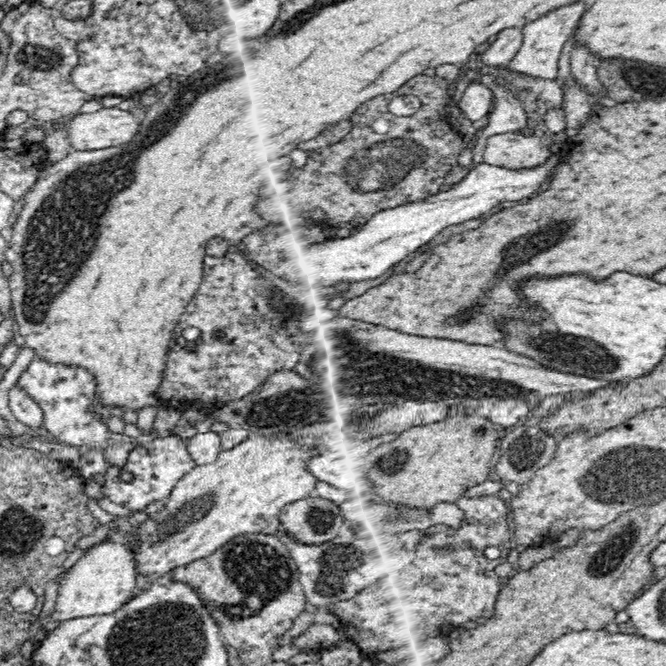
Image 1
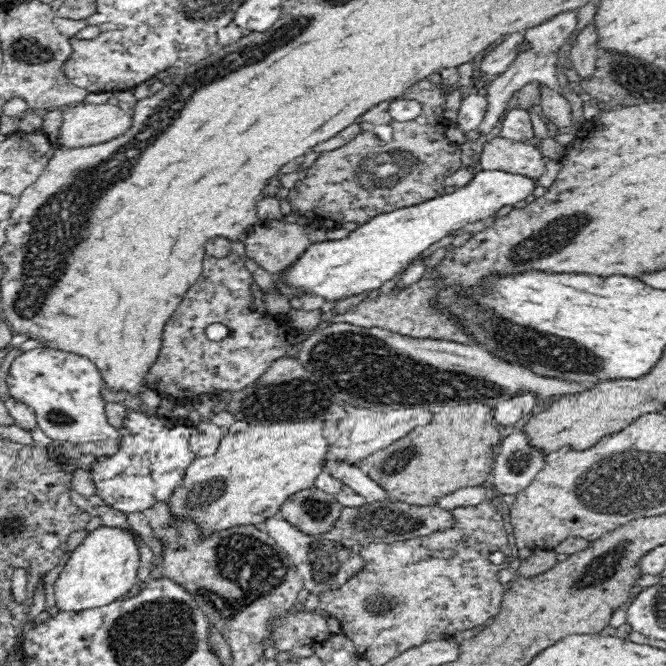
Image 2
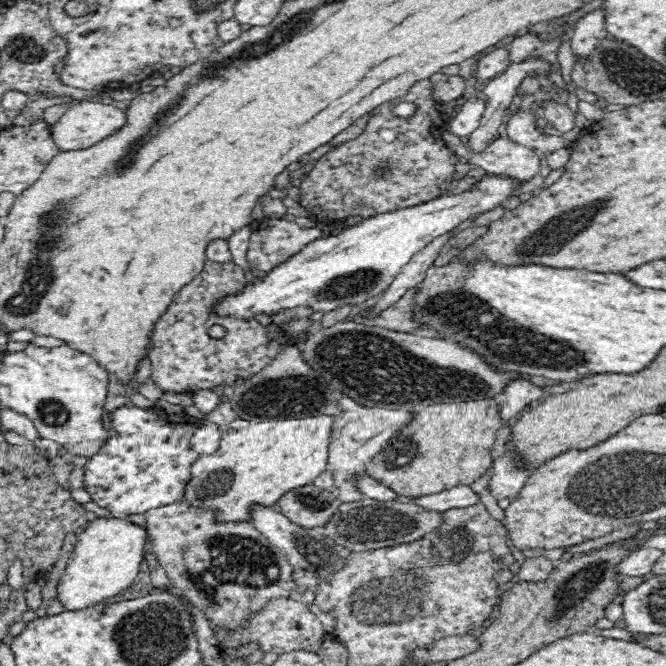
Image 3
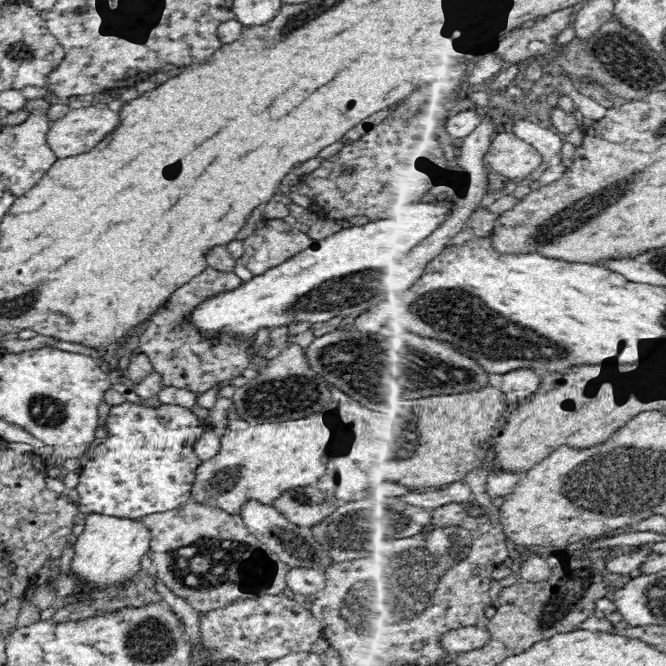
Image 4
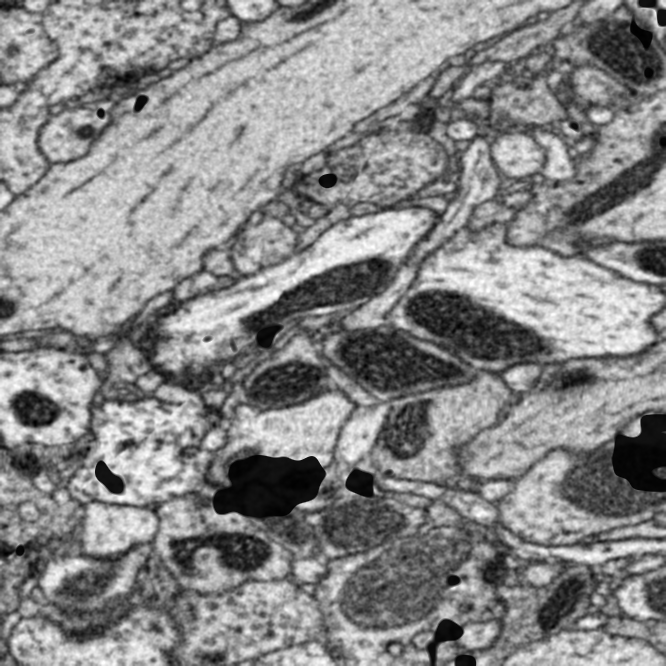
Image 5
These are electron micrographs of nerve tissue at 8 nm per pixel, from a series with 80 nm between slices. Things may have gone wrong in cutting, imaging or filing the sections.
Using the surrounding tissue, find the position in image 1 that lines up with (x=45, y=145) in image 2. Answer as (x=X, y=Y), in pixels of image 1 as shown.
(x=46, y=150)

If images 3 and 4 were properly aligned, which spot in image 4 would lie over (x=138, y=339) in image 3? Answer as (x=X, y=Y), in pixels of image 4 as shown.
(x=137, y=343)

